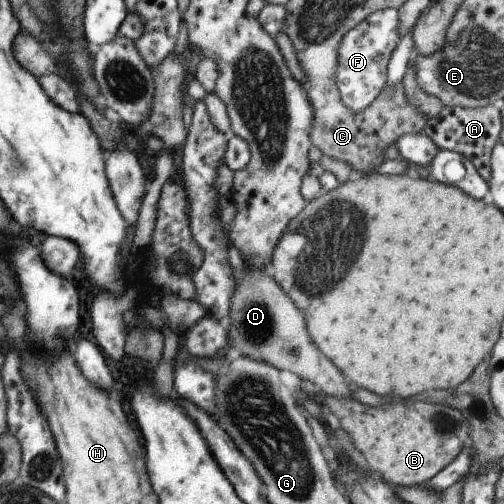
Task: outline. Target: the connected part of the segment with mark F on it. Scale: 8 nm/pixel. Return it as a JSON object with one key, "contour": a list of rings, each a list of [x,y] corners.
{"contour":[[[386,9],[373,12],[354,28],[351,28],[338,43],[335,88],[342,105],[356,114],[369,106],[385,86],[386,67],[398,42],[396,27],[398,12]]]}

